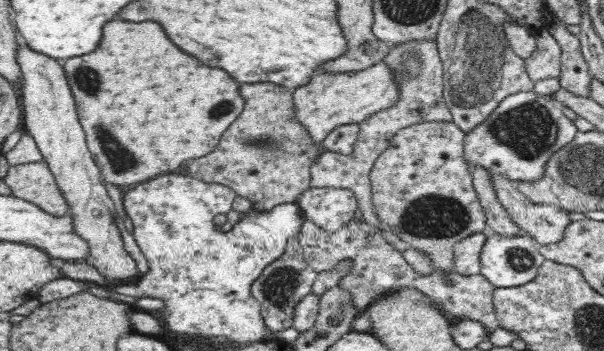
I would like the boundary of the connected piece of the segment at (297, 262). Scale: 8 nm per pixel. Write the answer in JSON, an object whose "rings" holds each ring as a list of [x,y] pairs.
{"rings":[[[293,239],[287,244],[285,254],[275,260],[271,266],[263,270],[263,274],[251,286],[253,296],[261,305],[261,315],[267,323],[267,327],[273,331],[285,330],[295,324],[295,310],[301,304],[301,300],[311,294],[312,286],[317,280],[317,273],[309,268],[305,262],[303,247],[297,239]]]}

